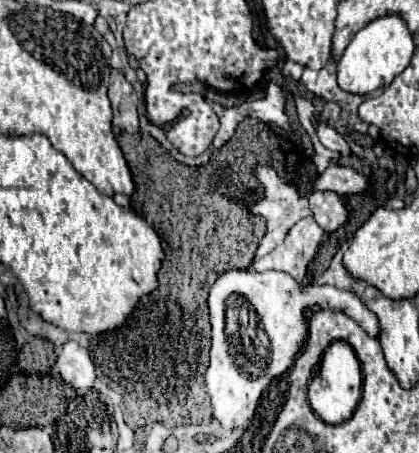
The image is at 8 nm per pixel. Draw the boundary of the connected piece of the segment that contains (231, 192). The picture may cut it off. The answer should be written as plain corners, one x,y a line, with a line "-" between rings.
264,125
264,129
260,129
260,127
252,127
252,129
250,129
250,127
248,127
248,129
244,129
244,131
236,131
234,137
232,137
220,151
216,151
216,153
212,155
212,161
206,163
206,165
202,165
202,167
188,167
188,165
184,165
184,163
178,163
168,151
164,151
164,147
162,147
152,135
146,135
146,133
134,133
134,135
122,133
122,135
118,137
120,147
122,147
122,151
124,151
124,157
126,157
126,161
128,161
128,167
130,167
130,171
132,171
134,183
136,183
136,191
134,191
134,195
132,195
132,205
134,205
134,201
136,201
136,207
138,207
138,203
140,203
142,211
148,211
148,213
144,213
144,215
148,215
148,219
150,219
150,215
152,215
152,219
154,219
154,215
162,215
162,217
158,217
158,219
162,219
162,243
164,243
164,247
166,247
166,261
164,261
164,265
162,265
162,269
160,269
160,273
158,273
158,283
160,283
158,289
140,301
136,313
132,315
132,319
128,319
128,323
126,323
124,327
116,329
116,331
112,331
112,333
104,333
104,335
100,335
100,337
94,337
94,339
90,341
90,353
92,353
94,365
96,365
96,377
98,377
93,388
95,391
98,391
98,385
101,385
101,381
104,381
104,383
108,385
108,390
114,389
116,393
122,395
122,399
124,399
124,401
122,401
124,421
128,423
128,427
134,429
134,431
136,431
138,427
144,427
144,425
150,425
150,423
156,423
156,421
158,421
158,423
164,423
166,427
170,427
170,425
176,427
176,425
186,425
186,423
198,423
198,421
200,421
200,425
204,425
204,423
210,423
210,421
212,421
210,397
208,397
208,391
206,391
206,385
204,385
204,373
206,373
206,367
208,367
208,351
210,351
210,315
208,315
208,303
206,303
206,299
208,299
208,289
214,285
214,281
216,281
224,271
228,271
228,269
248,269
248,267
252,265
254,253
256,253
256,249
258,249
258,245
260,245
260,241
262,241
262,237
264,237
264,217
254,215
254,213
250,211
250,207
252,207
256,201
260,201
260,197
264,197
264,189
260,189
260,181
256,181
256,175
254,175
254,167
258,167
258,165
268,165
268,161
264,161
264,159
268,159
268,153
270,153
270,149
268,149
268,145
266,145
266,141
270,141
270,139
264,139
264,133
268,135
270,131
268,131
266,125

